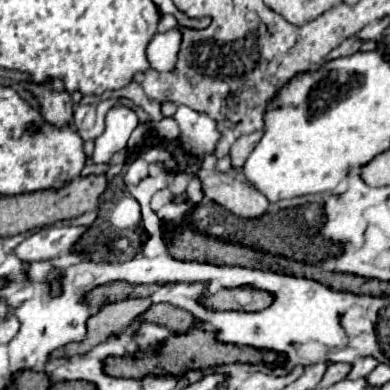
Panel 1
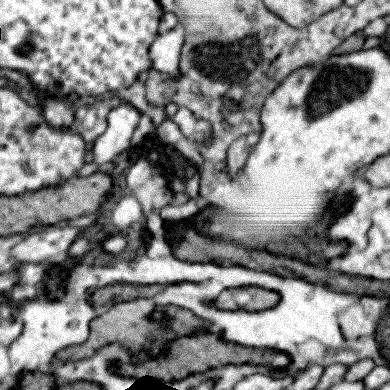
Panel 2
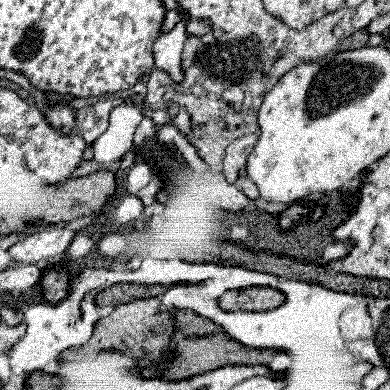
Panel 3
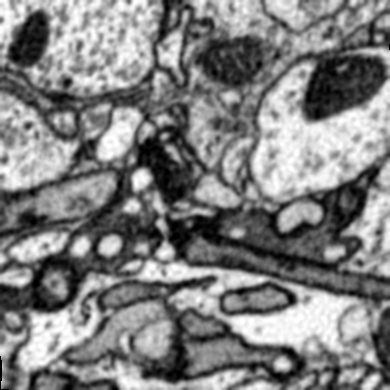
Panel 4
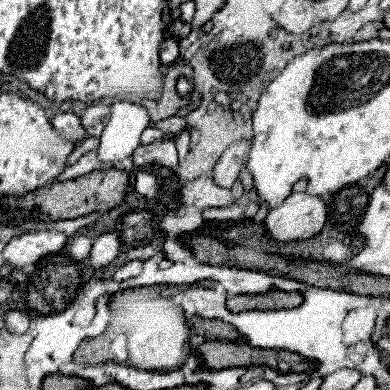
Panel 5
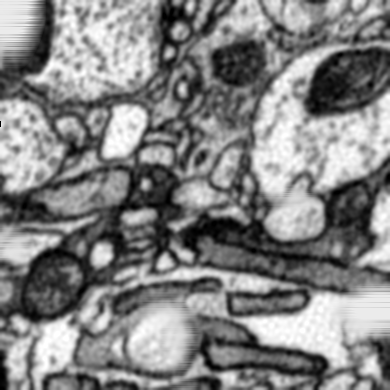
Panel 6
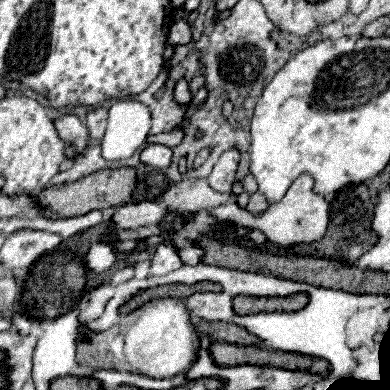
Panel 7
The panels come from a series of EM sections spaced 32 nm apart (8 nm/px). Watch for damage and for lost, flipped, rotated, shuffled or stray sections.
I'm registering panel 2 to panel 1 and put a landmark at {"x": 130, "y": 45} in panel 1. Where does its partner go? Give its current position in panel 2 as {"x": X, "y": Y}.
{"x": 130, "y": 45}

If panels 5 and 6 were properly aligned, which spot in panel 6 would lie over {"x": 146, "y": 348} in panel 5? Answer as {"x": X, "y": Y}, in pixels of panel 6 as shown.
{"x": 146, "y": 348}

